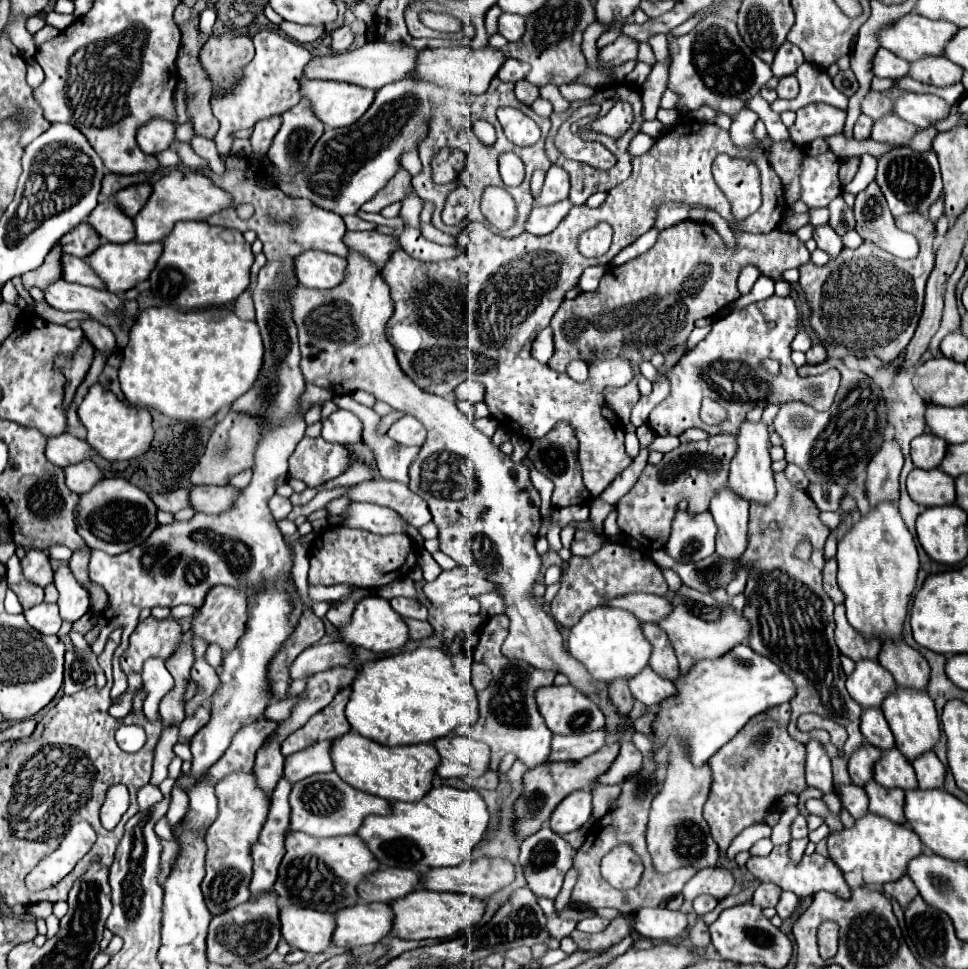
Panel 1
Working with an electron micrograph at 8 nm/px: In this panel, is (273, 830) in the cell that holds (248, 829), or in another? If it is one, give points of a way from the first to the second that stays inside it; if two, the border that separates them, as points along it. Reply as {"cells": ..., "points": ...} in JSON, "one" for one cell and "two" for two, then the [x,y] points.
{"cells":"two","points":[[252,898],[251,893],[249,893],[249,881],[252,881],[253,876],[251,849],[258,841],[261,829],[267,820],[270,799]]}

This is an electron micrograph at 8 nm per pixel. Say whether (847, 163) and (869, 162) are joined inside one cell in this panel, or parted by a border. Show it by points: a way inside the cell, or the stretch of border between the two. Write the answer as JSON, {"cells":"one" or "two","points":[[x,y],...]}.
{"cells":"two","points":[[843,186],[847,186],[848,184],[850,184],[850,182],[854,179],[854,176],[858,173],[861,157]]}

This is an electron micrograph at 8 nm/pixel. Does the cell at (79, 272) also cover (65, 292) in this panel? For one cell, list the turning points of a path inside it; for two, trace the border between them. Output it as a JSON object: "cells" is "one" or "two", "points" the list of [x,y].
{"cells":"two","points":[[63,279],[71,283],[83,284],[84,286],[91,286],[92,288],[97,288],[98,290],[106,289]]}

